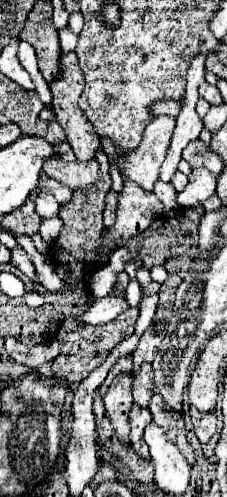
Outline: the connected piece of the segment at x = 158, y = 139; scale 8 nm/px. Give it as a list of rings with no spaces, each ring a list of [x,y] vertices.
[[[160,115],[148,123],[138,147],[122,151],[108,137],[100,137],[100,145],[108,155],[110,163],[114,163],[116,169],[122,173],[124,181],[138,183],[142,189],[152,191],[158,179],[158,169],[164,161],[164,153],[168,149],[168,139],[170,139],[170,117]]]

